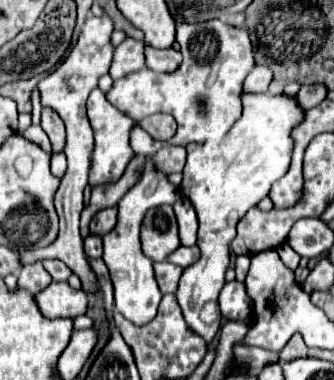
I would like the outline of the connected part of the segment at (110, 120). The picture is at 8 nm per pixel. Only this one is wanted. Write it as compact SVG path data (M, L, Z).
M94 89L90 93L86 109L88 109L88 119L90 119L90 125L92 125L92 131L94 131L94 153L92 153L92 167L90 167L90 185L116 181L124 173L126 163L134 155L134 151L128 145L128 137L130 137L130 129L134 127L134 121L130 117L126 117L124 113L120 113L114 105L110 105L106 95L100 89Z

